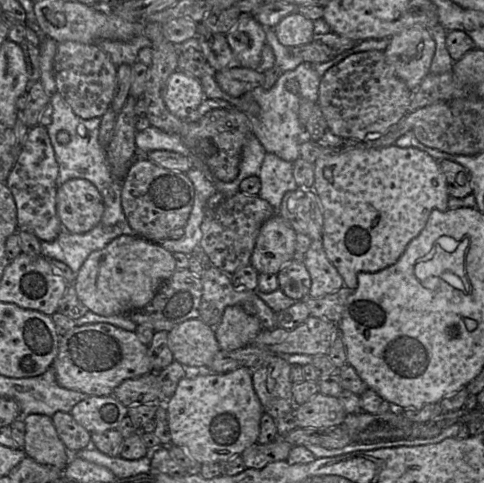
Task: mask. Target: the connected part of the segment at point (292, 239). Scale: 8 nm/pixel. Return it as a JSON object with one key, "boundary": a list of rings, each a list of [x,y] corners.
{"boundary":[[[278,213],[261,227],[250,264],[260,273],[278,274],[296,252],[297,232]]]}

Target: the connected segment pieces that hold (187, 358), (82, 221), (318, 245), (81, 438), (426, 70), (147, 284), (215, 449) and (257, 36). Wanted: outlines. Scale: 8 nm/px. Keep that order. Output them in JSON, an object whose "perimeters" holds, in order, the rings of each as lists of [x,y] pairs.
{"perimeters":[[[[200,318],[176,325],[168,332],[168,346],[174,360],[186,368],[208,367],[221,349],[214,330]]],[[[73,178],[58,187],[56,211],[63,230],[82,234],[100,222],[104,213],[104,202],[93,183],[86,179]]],[[[322,239],[313,240],[305,253],[305,266],[311,277],[309,296],[320,298],[344,286],[344,279],[327,258]]],[[[56,412],[51,418],[60,439],[71,454],[91,446],[91,433],[78,424],[70,412]]],[[[418,24],[390,37],[384,53],[397,77],[415,91],[430,73],[435,51],[431,29]]],[[[121,235],[112,240],[103,249],[92,252],[84,261],[76,280],[72,284],[79,300],[88,310],[101,316],[127,314],[131,311],[145,307],[154,298],[159,287],[176,271],[173,253],[166,250],[161,244],[147,239]]],[[[240,367],[236,370],[227,373],[214,373],[209,374],[190,374],[189,369],[187,369],[187,375],[183,377],[176,388],[175,393],[171,399],[165,405],[168,425],[171,434],[171,444],[179,446],[188,452],[188,454],[201,464],[204,463],[223,463],[236,456],[240,456],[245,449],[254,443],[257,443],[258,436],[260,434],[260,421],[264,413],[263,406],[254,390],[253,387],[253,370],[248,367]]],[[[245,17],[226,37],[233,53],[235,66],[258,70],[262,49],[266,44],[266,28],[255,17]]]]}

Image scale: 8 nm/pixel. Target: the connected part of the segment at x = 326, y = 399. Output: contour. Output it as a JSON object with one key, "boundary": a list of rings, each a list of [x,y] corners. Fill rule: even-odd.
{"boundary":[[[317,393],[294,409],[298,428],[327,428],[341,426],[347,413],[336,396]]]}

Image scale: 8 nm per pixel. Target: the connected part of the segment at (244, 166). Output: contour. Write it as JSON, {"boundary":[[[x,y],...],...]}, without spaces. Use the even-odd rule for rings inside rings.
{"boundary":[[[302,62],[294,70],[283,72],[271,89],[256,87],[240,97],[233,97],[223,91],[216,82],[215,73],[216,70],[212,66],[206,66],[206,75],[203,75],[199,81],[208,99],[204,100],[192,115],[182,120],[196,121],[210,110],[232,107],[238,108],[248,116],[253,133],[247,137],[243,145],[239,173],[233,181],[228,183],[238,182],[241,184],[244,179],[250,176],[259,176],[266,153],[274,153],[283,160],[295,162],[300,157],[300,144],[311,140],[309,132],[299,121],[298,110],[301,98],[318,102],[322,77],[316,72],[314,63]],[[291,79],[296,79],[299,82],[300,88],[296,93],[289,92],[285,87]]]}

